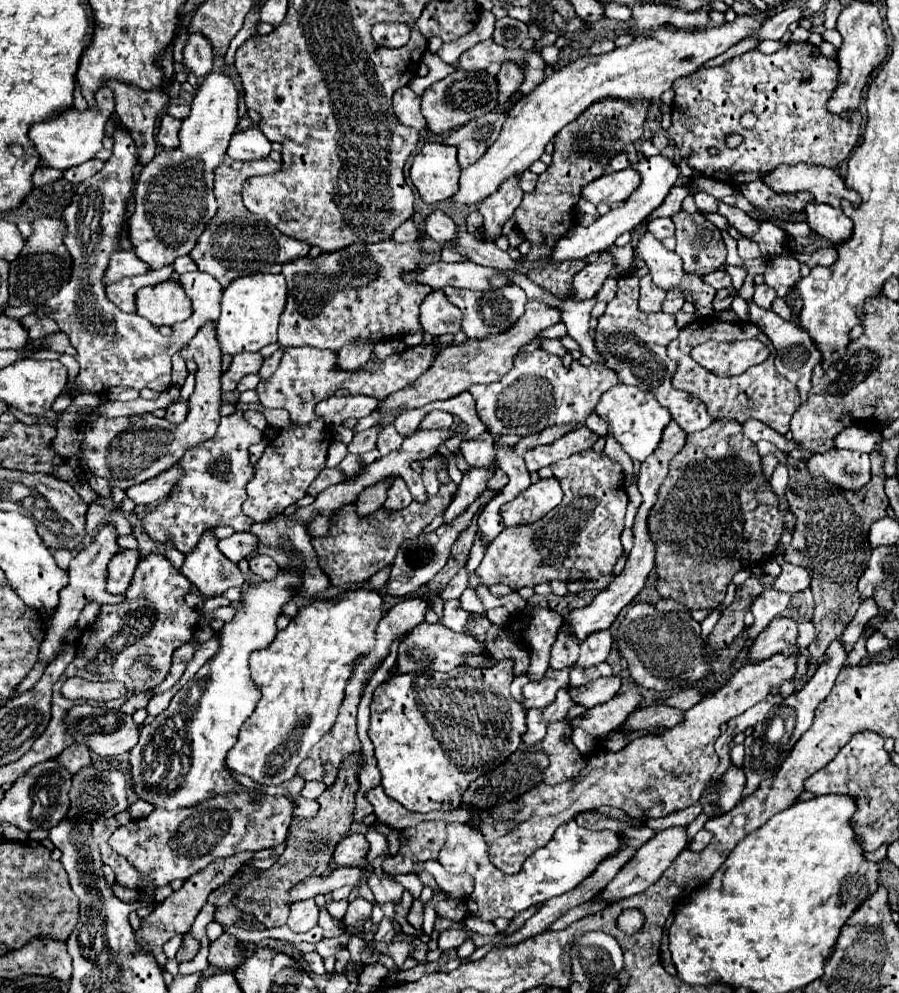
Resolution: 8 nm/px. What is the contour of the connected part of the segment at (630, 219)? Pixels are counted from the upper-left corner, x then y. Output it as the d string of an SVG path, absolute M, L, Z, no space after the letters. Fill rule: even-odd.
M652 156L652 158L640 158L636 164L636 170L642 174L642 184L640 188L618 208L610 210L606 216L600 216L592 226L584 228L584 226L574 226L566 236L562 236L552 252L552 258L546 262L562 262L562 260L576 260L576 258L586 258L592 252L602 252L606 248L610 248L616 238L624 232L630 232L634 226L638 226L640 222L644 222L650 212L654 212L666 198L668 190L678 182L678 166L674 162L670 162L664 156Z

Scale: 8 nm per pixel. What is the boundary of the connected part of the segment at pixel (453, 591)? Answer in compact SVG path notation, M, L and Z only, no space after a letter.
M466 564L458 570L458 574L452 578L452 582L448 584L446 592L442 592L442 600L448 600L448 598L460 598L462 592L468 588L470 584L470 574L466 570Z

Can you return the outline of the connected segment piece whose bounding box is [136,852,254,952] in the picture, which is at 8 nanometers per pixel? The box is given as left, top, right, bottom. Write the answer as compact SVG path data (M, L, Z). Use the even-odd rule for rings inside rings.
M240 852L240 854L234 854L234 856L230 856L230 858L214 860L214 862L212 862L210 866L206 866L202 872L190 876L190 878L182 884L180 890L176 890L172 896L168 896L160 906L154 908L154 912L152 912L146 920L142 920L142 926L140 926L140 930L136 932L136 940L138 940L140 944L146 944L144 950L150 952L150 950L148 950L150 946L164 946L164 942L168 942L172 936L188 932L188 930L192 928L194 918L198 916L200 908L206 904L208 896L210 896L214 890L218 890L224 882L228 882L228 880L230 880L246 862L250 862L252 858L254 858L254 852Z

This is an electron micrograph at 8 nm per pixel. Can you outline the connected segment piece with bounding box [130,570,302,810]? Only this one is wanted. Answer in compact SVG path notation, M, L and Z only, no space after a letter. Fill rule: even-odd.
M280 570L274 580L258 580L250 584L242 594L242 606L236 608L236 616L220 630L218 654L212 656L194 678L194 682L202 686L202 696L196 706L192 710L182 708L186 704L186 690L180 690L162 714L142 726L140 744L130 752L134 792L142 800L158 808L176 810L216 794L232 792L234 786L240 786L226 770L226 754L234 746L240 726L260 700L260 690L250 676L248 658L254 650L264 650L272 644L278 632L276 618L282 614L282 606L300 588L302 578L292 570ZM180 712L184 712L186 720L182 728L172 720Z

